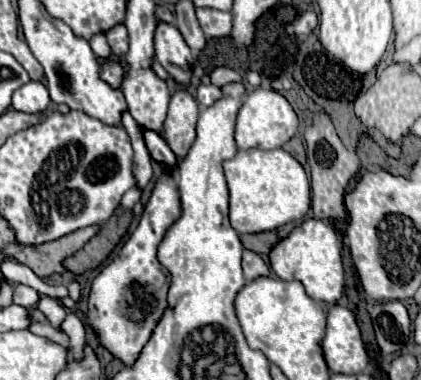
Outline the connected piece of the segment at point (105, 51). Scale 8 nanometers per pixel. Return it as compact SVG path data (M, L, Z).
M97 34L97 36L93 36L93 38L89 40L89 46L93 48L95 56L97 56L97 58L101 58L101 60L109 60L109 58L113 56L111 46L109 46L109 44L107 44L107 40L105 40L105 34Z

